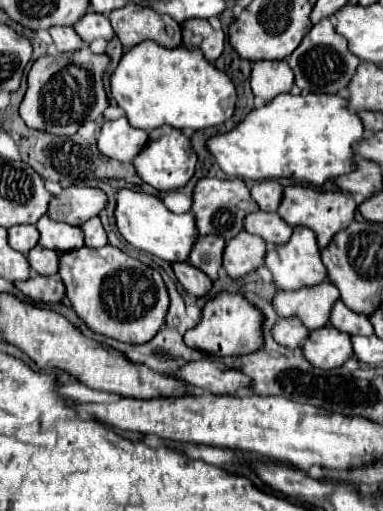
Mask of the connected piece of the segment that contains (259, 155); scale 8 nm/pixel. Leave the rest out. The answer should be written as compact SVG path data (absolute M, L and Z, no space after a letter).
M278 95L272 103L254 109L248 117L226 135L216 135L208 141L210 153L216 157L220 169L228 177L240 177L246 181L264 181L264 179L294 179L306 181L314 187L322 187L326 181L334 181L340 175L346 175L356 169L354 163L354 145L364 139L364 125L356 113L346 105L342 95Z

